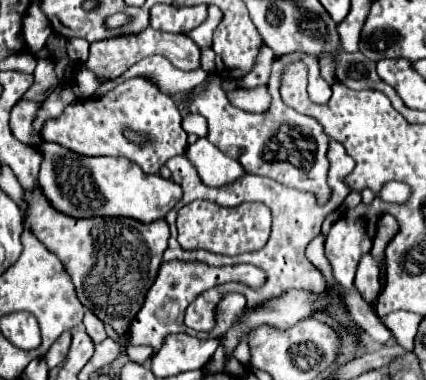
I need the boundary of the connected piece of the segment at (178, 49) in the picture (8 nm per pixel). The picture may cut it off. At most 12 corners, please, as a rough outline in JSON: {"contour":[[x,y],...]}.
{"contour":[[154,28],[90,44],[84,66],[100,82],[160,54],[198,70],[201,50]]}

